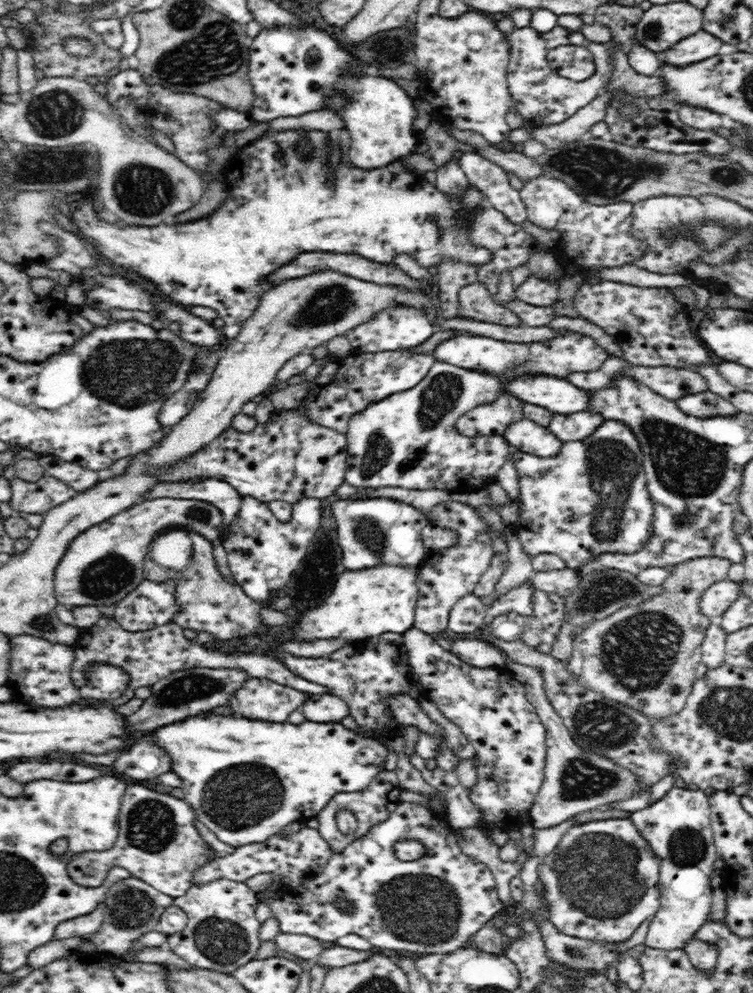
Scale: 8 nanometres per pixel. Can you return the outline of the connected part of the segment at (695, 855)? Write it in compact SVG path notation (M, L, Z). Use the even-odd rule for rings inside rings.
M672 787L658 802L632 812L630 818L660 859L660 910L651 920L646 946L664 950L684 949L696 969L713 975L720 956L718 946L692 939L694 933L709 921L713 902L710 874L717 851L713 844L709 808L709 797L702 789Z

